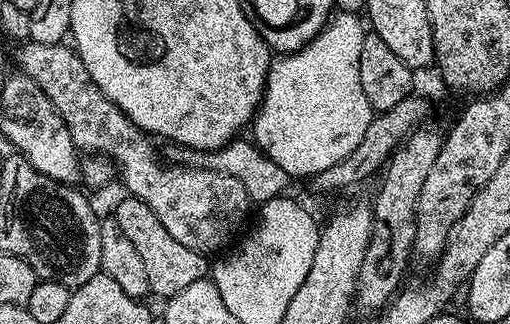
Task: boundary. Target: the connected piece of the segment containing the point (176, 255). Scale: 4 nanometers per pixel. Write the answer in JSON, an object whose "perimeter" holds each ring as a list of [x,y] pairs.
{"perimeter":[[[126,196],[126,199],[115,210],[112,210],[112,216],[116,220],[120,232],[124,232],[124,236],[128,236],[128,240],[132,240],[132,248],[136,248],[140,260],[144,260],[151,295],[159,294],[162,300],[169,300],[176,292],[184,292],[184,288],[188,288],[188,284],[196,284],[196,280],[207,277],[207,255],[197,254],[190,248],[184,248],[183,244],[180,244],[164,228],[163,224],[160,224],[155,212],[144,199]]]}

